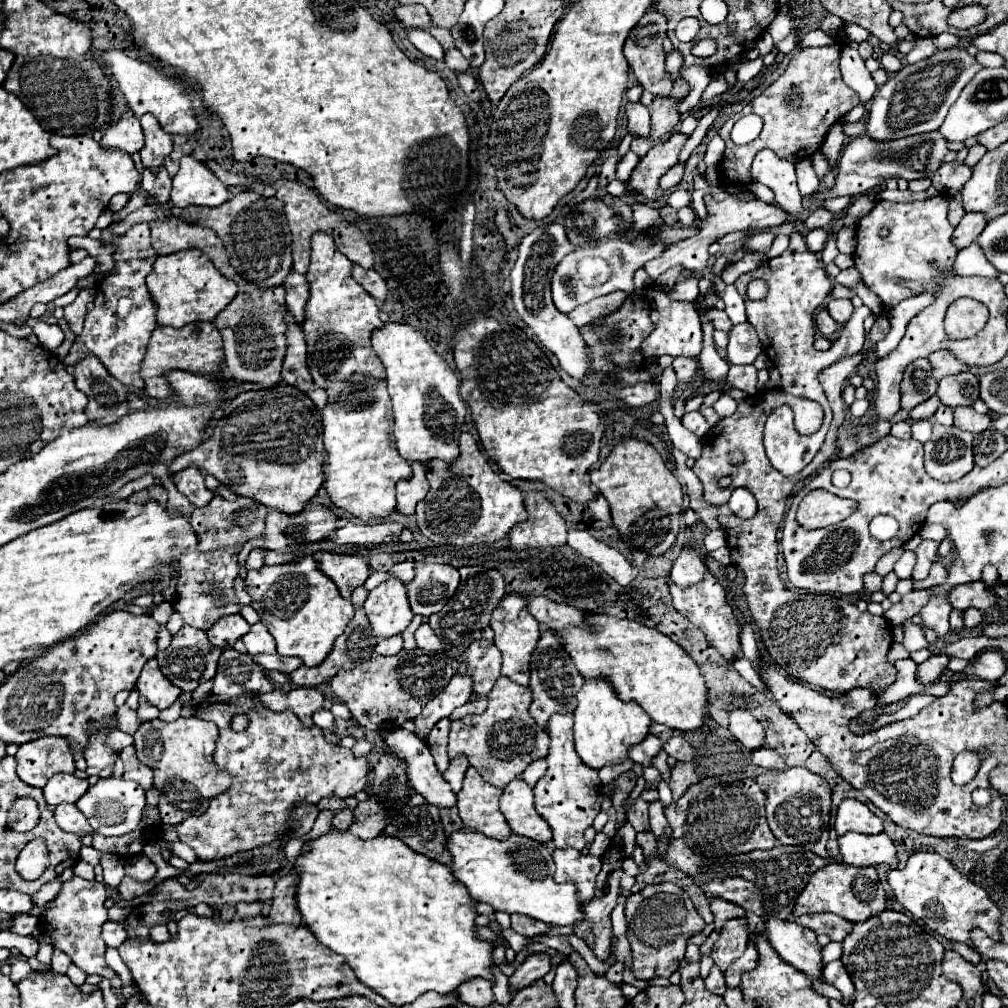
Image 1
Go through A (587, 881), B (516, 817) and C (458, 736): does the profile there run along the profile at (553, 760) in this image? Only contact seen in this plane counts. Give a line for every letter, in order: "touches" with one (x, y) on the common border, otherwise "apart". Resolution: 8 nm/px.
A: touches (568, 848)
B: touches (539, 814)
C: touches (549, 741)

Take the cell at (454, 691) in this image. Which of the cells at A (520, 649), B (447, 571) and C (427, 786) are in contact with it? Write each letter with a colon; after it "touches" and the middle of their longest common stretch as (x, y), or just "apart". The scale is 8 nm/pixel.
A: apart
B: apart
C: touches (418, 736)

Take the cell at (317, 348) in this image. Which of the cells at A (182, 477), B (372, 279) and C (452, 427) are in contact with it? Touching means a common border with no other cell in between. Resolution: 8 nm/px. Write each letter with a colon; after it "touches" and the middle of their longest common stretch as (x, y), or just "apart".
A: apart
B: touches (363, 287)
C: touches (375, 351)

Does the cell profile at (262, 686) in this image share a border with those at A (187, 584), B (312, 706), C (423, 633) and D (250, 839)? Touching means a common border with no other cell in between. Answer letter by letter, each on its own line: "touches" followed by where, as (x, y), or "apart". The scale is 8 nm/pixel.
A: apart
B: touches (267, 692)
C: apart
D: touches (237, 696)

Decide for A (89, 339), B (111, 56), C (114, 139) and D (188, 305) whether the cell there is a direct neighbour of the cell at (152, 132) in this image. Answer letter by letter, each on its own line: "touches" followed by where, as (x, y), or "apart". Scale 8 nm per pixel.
A: apart
B: touches (158, 122)
C: touches (143, 134)
D: apart

